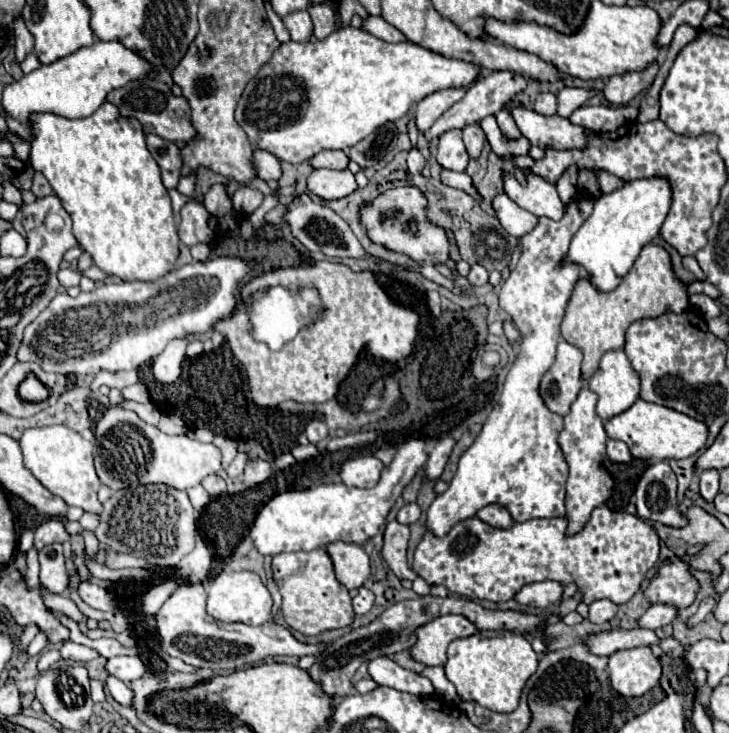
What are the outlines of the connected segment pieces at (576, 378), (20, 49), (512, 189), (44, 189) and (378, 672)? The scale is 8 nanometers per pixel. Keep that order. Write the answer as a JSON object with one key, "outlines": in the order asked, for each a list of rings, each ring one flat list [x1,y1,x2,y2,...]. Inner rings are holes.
{"outlines":[[[560,341,554,365,540,379,540,395,552,413,564,417,570,411,570,405,584,383,580,379,580,363,580,349]],[[22,17,16,19,16,61,22,63,26,59,28,53,32,53,32,47,34,47,34,39,32,39,32,33,24,27,24,21]],[[506,173,504,191,518,207,530,211,536,217,560,221,564,215,564,203,560,201,556,187,550,185,546,179,530,175,528,183,520,185,512,173]],[[34,173,30,191,32,191,36,197,44,197,44,195,50,195,50,193,52,193,52,187,50,187,50,183,44,179,42,173]],[[390,657,372,659,370,665,368,665,368,673,378,685,386,685,386,687,392,687,392,689,398,689,398,691,420,695,420,697,434,693,434,687,426,677,420,677,420,681,414,681,416,673,402,669]]]}

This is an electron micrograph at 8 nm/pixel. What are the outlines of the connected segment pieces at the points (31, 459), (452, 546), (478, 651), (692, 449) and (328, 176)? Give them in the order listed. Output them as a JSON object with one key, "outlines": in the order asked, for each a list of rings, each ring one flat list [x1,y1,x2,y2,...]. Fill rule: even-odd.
{"outlines":[[[36,427,24,431,20,439,20,449,24,455,24,467,54,495,76,505,88,513,100,515,102,505,96,497,100,479,94,471,92,443,68,427]],[[606,505,596,507,596,509,592,511,592,517,590,517,590,521,586,523,586,527,582,529,582,533,578,533,578,535,574,535,574,537,566,537,566,535,564,535,566,525,568,525,568,521,566,521,564,517,560,517,560,519,530,519,530,521,524,521,524,523,514,523,510,529,496,529,496,527,490,527,488,523,480,521,478,517,470,517,470,519,464,519,464,521,456,523,444,537,436,537,436,535,432,535,432,533,424,533,420,545,418,545,416,551,414,551,414,557,416,557,416,569,414,569,414,571,416,571,416,575,420,575,428,585,444,585,444,587,448,589,448,593,452,593,452,595,462,595,462,597,468,597,468,599,486,599,486,601,494,601,494,603,498,603,498,601,510,601,524,585,536,583,536,581,546,581,546,579,560,581,560,583,564,583,564,585,576,581,578,591,582,591,584,603,588,603,588,605,594,603,596,599,610,599,610,601,616,603,616,605,622,605,622,603,630,601,632,595,640,589,640,583,644,581,646,571,658,561,660,541,658,541,656,531,652,529,652,525,648,525,646,521,642,521,642,519,636,517,636,515,612,511,612,509,608,509]],[[480,631,468,639,456,639,448,647,446,677,464,701,476,701,496,713,512,713,528,677,538,667,538,655,528,639,510,631]],[[636,399,636,403,630,409,612,417,610,421,606,421,604,429,610,439,628,443,628,447,636,459,646,459,646,461,686,459,686,457,698,453,706,445,706,439,708,439,706,423,696,421,670,407,648,403,644,399]],[[314,169,308,177,308,191,326,201,348,197,356,189,358,189,358,185,350,171]]]}

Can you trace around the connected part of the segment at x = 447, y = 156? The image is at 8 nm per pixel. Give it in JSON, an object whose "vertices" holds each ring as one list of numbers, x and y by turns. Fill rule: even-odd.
{"vertices":[[458,129,448,131,448,133,444,133,440,137,436,159,444,169,466,171,470,157,468,157,468,151,466,151,466,147,462,143,462,131,458,131]]}

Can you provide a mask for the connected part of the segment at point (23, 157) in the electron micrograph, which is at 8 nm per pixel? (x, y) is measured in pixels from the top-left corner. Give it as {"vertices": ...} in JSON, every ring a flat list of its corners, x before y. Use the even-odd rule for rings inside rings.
{"vertices":[[8,133,8,139,10,139,10,143,12,143,12,147,14,147,16,155,18,155,18,159,20,161,28,161,28,157,30,157,28,143,26,141,20,141,16,135,10,135,10,133]]}

